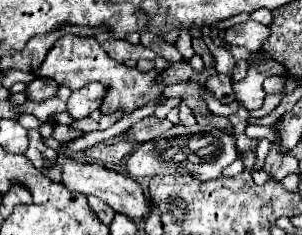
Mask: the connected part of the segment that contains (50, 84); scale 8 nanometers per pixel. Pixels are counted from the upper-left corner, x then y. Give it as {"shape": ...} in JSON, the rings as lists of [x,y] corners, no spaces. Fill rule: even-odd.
{"shape":[[[35,78],[35,80],[27,86],[25,94],[27,94],[29,100],[45,100],[45,98],[53,98],[53,96],[57,94],[57,88],[59,88],[59,84],[55,84],[53,80]]]}

